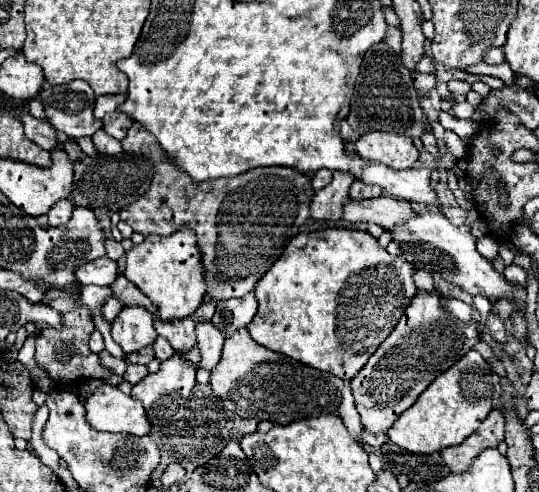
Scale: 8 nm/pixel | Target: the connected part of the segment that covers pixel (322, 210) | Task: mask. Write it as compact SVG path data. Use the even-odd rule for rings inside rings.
M333 171L333 181L319 189L311 201L311 217L313 219L341 219L343 207L349 201L349 187L353 183L351 173ZM343 177L343 179L341 179Z

